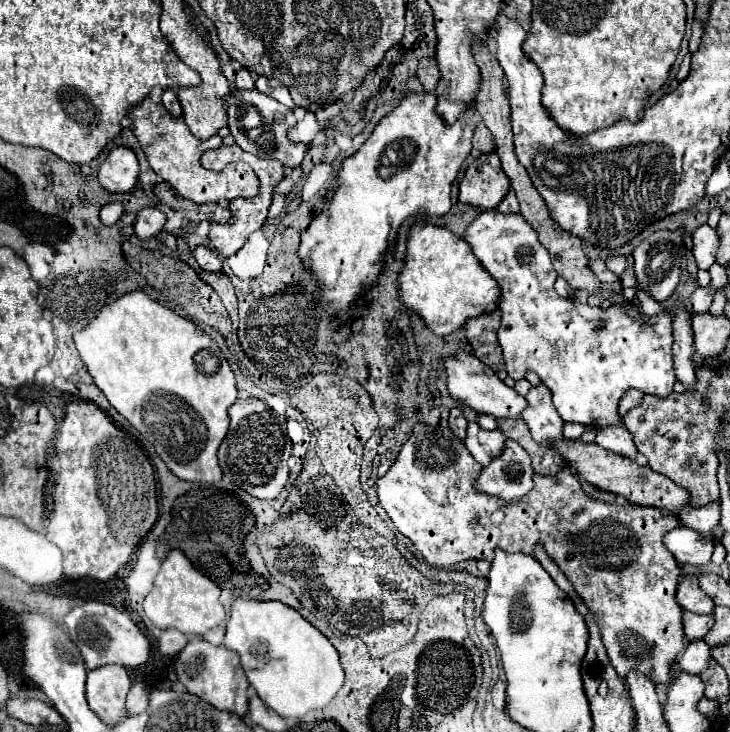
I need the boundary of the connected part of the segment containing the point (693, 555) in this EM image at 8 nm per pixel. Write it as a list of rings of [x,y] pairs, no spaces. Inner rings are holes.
[[[676,526],[674,530],[666,532],[664,546],[676,556],[678,564],[702,566],[710,562],[712,556],[712,540],[706,540],[688,526]]]

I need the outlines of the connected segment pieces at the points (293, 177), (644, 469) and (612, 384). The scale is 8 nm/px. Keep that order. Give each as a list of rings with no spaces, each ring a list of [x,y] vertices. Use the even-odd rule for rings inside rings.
[[[296,168],[294,172],[288,172],[288,174],[274,186],[272,196],[276,196],[276,194],[280,194],[280,196],[288,196],[288,192],[294,188],[294,184],[300,180],[300,176],[302,176],[302,168]]]
[[[560,440],[560,444],[554,444],[554,448],[580,474],[580,480],[586,480],[602,490],[614,492],[632,504],[654,506],[654,508],[672,512],[674,516],[680,516],[682,508],[690,508],[690,494],[682,486],[674,484],[668,476],[658,474],[648,466],[638,466],[636,462],[624,460],[622,456],[600,448],[598,444],[584,444],[580,440],[574,440],[574,442]]]
[[[484,210],[470,226],[468,226],[468,232],[464,234],[466,242],[472,246],[472,252],[474,256],[478,258],[478,262],[490,272],[490,276],[498,282],[500,290],[502,290],[502,296],[500,296],[500,302],[498,302],[498,308],[502,310],[502,324],[498,328],[498,342],[502,346],[502,354],[504,354],[504,362],[506,362],[506,370],[508,374],[514,378],[514,380],[520,380],[524,378],[526,370],[532,370],[540,376],[542,384],[552,392],[552,402],[558,410],[558,414],[566,420],[566,422],[580,422],[580,424],[588,424],[588,426],[612,426],[612,424],[622,424],[622,418],[618,414],[618,402],[622,398],[625,391],[630,388],[636,388],[642,390],[645,394],[650,394],[658,397],[666,397],[673,392],[673,386],[677,379],[672,372],[672,320],[668,320],[668,312],[660,312],[656,318],[648,318],[648,324],[642,324],[638,320],[632,320],[628,318],[618,306],[610,306],[608,310],[600,310],[598,306],[588,306],[588,304],[580,304],[576,300],[564,300],[556,294],[554,290],[554,282],[556,282],[556,272],[552,268],[552,260],[550,260],[550,254],[548,250],[538,242],[538,234],[536,230],[520,216],[520,214],[502,214],[502,212],[496,212],[496,210]],[[600,320],[606,320],[606,328],[600,332],[600,334],[594,334],[594,328]]]

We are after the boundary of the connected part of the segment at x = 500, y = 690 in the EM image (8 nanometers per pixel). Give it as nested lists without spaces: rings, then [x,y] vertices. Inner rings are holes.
[[[496,682],[492,686],[492,704],[498,710],[504,710],[504,704],[506,704],[506,684],[504,682]]]

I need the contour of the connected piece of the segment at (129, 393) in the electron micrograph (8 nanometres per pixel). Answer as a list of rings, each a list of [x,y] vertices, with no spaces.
[[[130,292],[114,304],[104,306],[84,330],[74,334],[74,342],[94,384],[104,392],[108,402],[154,444],[158,456],[176,476],[186,482],[208,484],[222,480],[216,452],[228,432],[228,406],[236,400],[236,382],[224,354],[208,334],[190,320],[154,302],[144,292]]]

